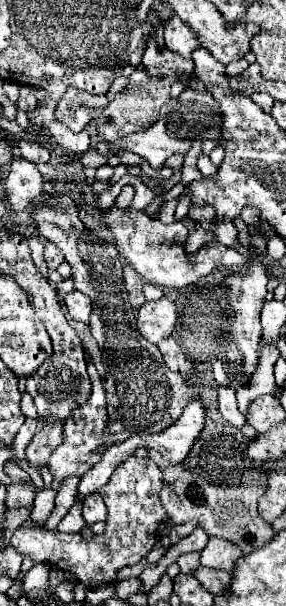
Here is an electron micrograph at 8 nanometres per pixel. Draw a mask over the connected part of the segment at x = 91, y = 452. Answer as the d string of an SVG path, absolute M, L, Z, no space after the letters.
M86 359L87 372L93 383L93 389L91 389L91 395L89 399L75 407L69 417L65 419L65 443L59 445L51 459L49 459L49 471L51 475L57 479L57 481L63 481L67 475L85 475L101 457L103 457L103 451L101 451L101 443L103 443L103 431L107 427L107 409L105 409L105 391L103 391L103 385L101 385L101 379L99 379L96 367L92 362Z

